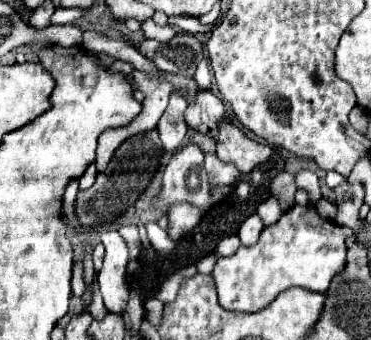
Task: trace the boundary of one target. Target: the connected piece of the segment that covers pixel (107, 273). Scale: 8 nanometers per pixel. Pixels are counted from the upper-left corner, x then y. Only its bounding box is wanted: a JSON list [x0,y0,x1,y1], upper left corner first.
[95,225,130,313]

